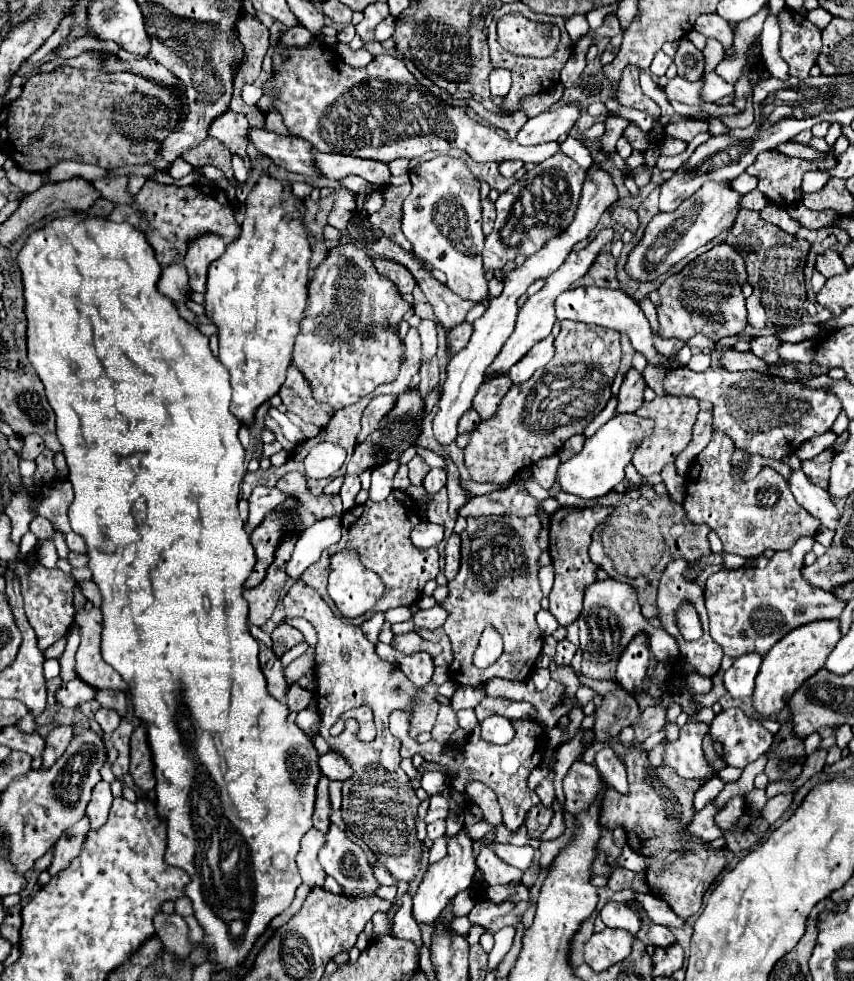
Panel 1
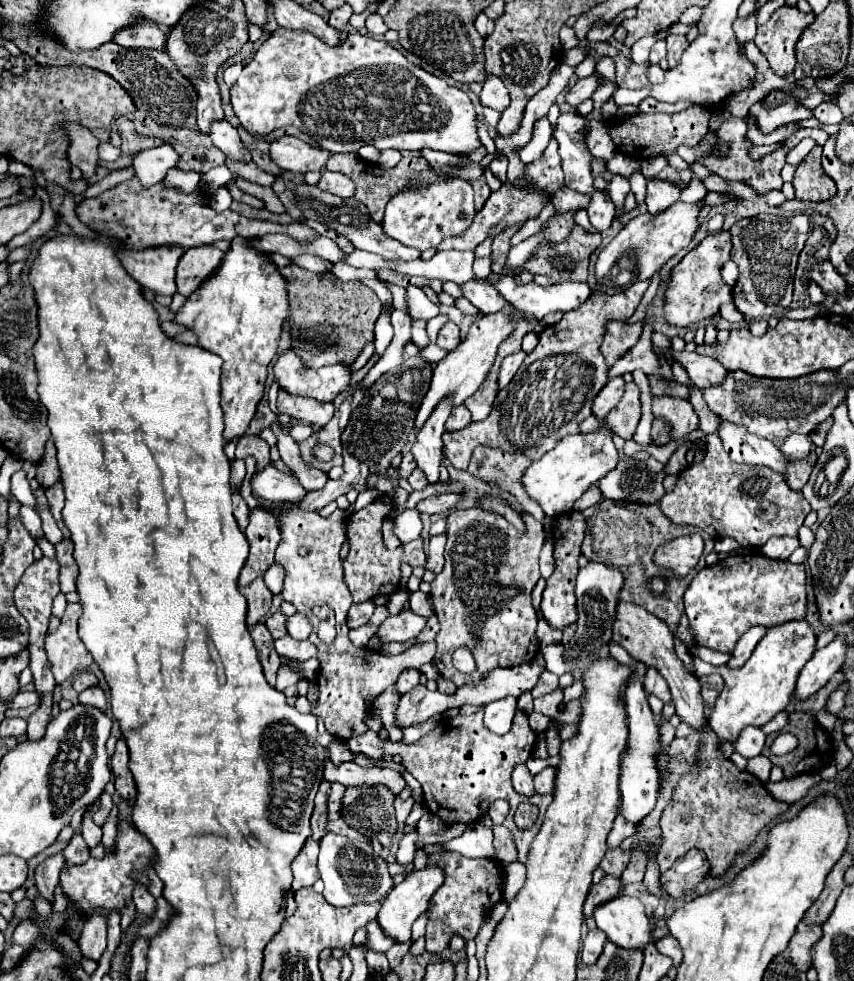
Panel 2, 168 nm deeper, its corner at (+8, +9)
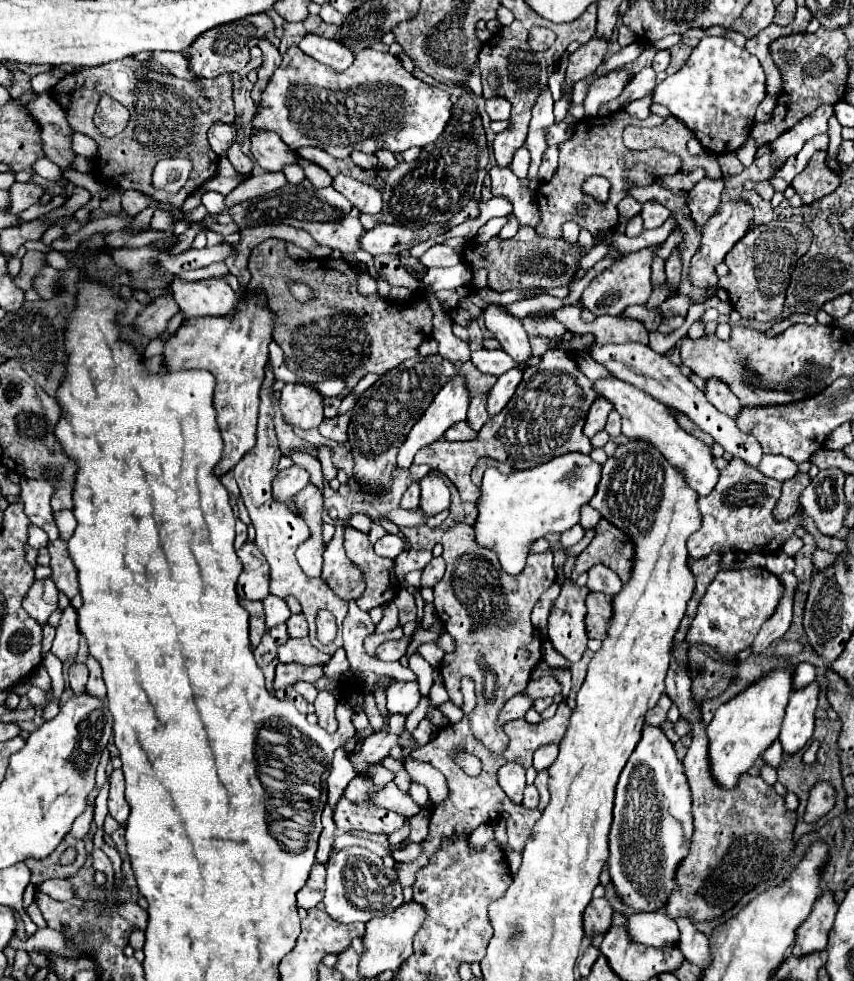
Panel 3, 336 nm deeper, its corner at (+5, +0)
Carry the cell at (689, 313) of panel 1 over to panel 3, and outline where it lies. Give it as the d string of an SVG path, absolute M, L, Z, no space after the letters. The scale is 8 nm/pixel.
M728 201L728 203L720 203L718 205L718 209L714 211L714 215L702 227L700 249L692 257L690 279L692 279L694 285L704 287L704 289L710 289L712 285L716 285L718 275L714 271L714 265L718 265L720 261L724 261L726 253L736 245L736 241L740 241L746 235L746 231L750 229L752 219L754 219L754 211L752 211L752 207L746 201Z

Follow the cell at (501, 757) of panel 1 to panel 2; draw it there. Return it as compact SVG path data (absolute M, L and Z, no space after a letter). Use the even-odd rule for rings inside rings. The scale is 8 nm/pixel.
M481 709L470 716L457 716L457 718L443 718L441 724L425 734L423 738L419 738L413 744L405 744L405 742L391 742L389 738L383 740L379 738L379 734L375 732L367 732L359 738L349 738L343 740L347 744L347 748L351 748L353 752L363 752L369 754L371 758L381 758L383 754L399 754L403 756L403 766L421 782L423 786L423 798L427 800L427 808L437 814L445 824L455 824L455 822L475 822L481 816L485 816L487 806L497 800L503 798L509 802L509 814L503 825L513 834L513 838L517 838L517 848L519 848L519 862L527 862L527 854L529 854L529 844L532 843L537 835L545 815L547 806L551 804L551 796L523 796L517 794L513 784L511 784L511 772L515 770L515 766L521 760L527 760L533 752L533 746L537 742L537 734L531 730L529 722L527 722L527 714L523 714L521 710L515 712L513 718L513 728L503 734L503 736L495 736L491 734L485 726L483 726L484 710ZM519 802L533 802L539 808L539 816L529 830L529 834L519 832L515 822L513 822L513 814L517 810Z

